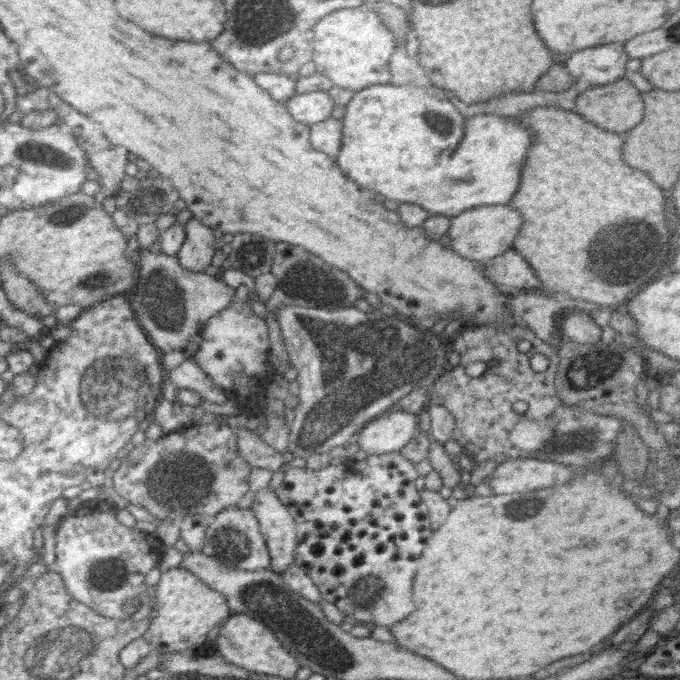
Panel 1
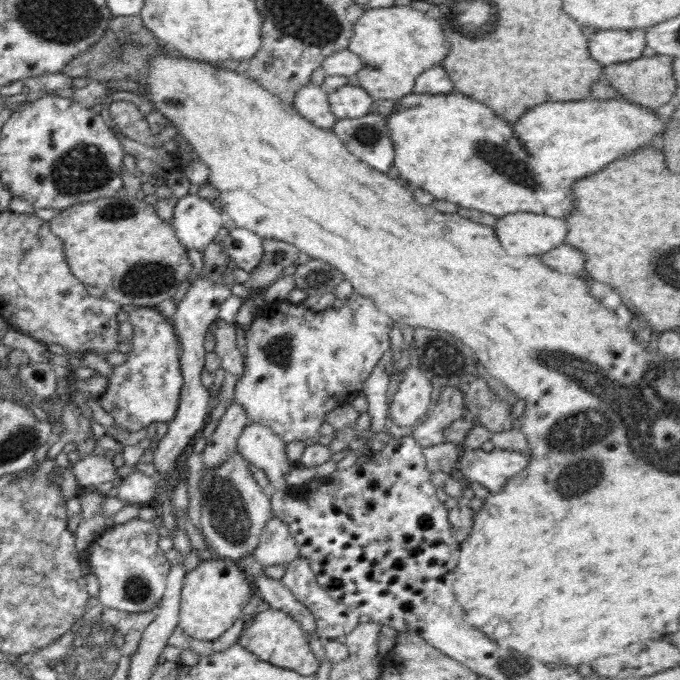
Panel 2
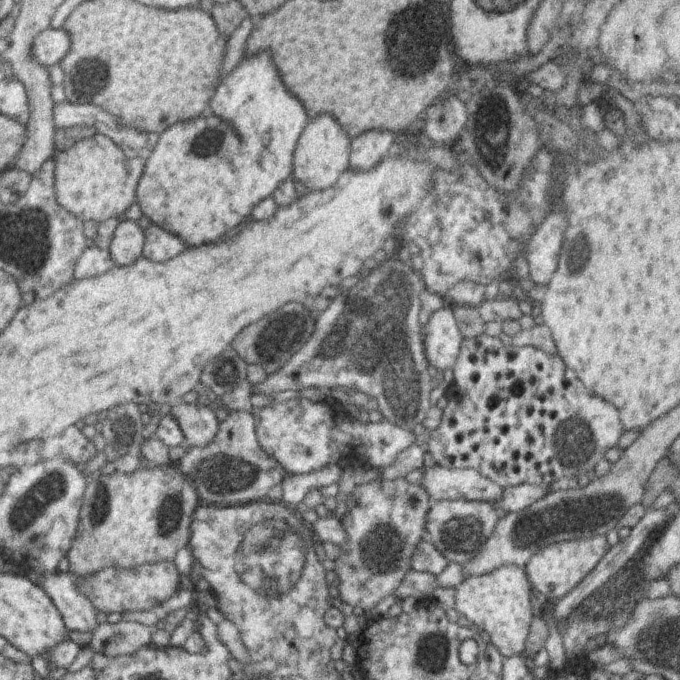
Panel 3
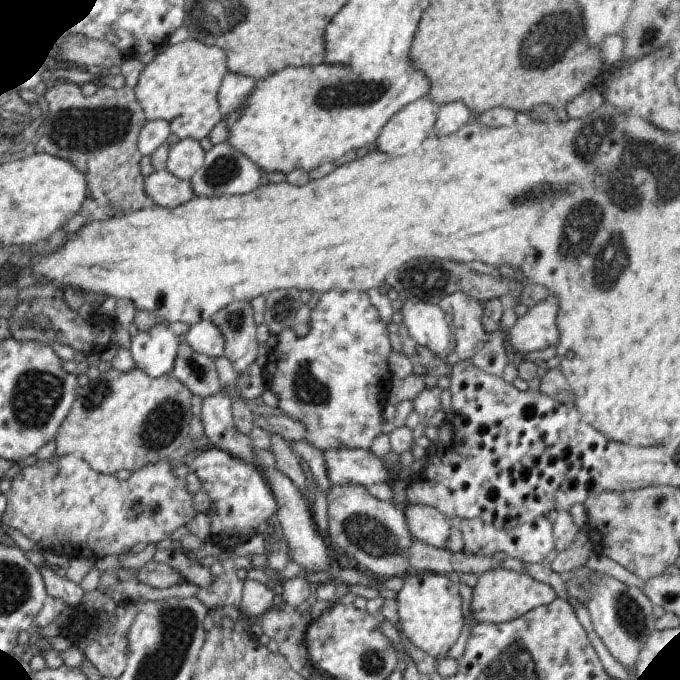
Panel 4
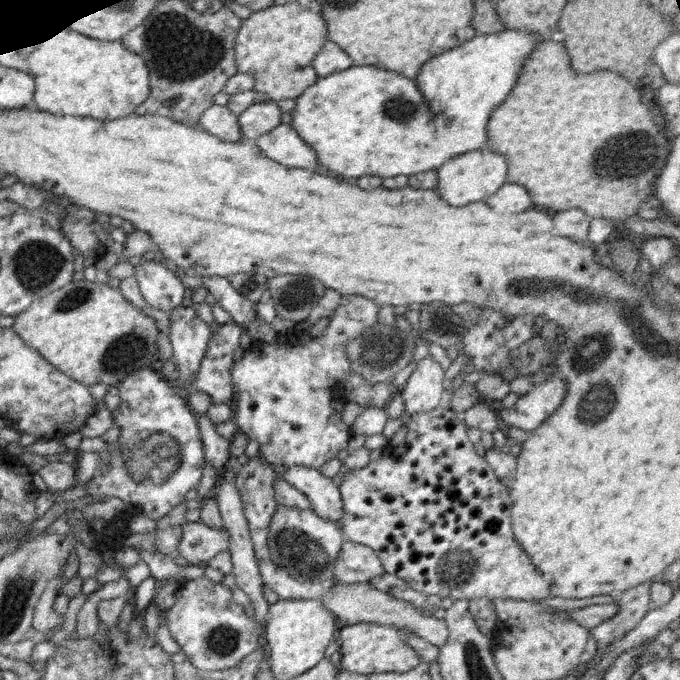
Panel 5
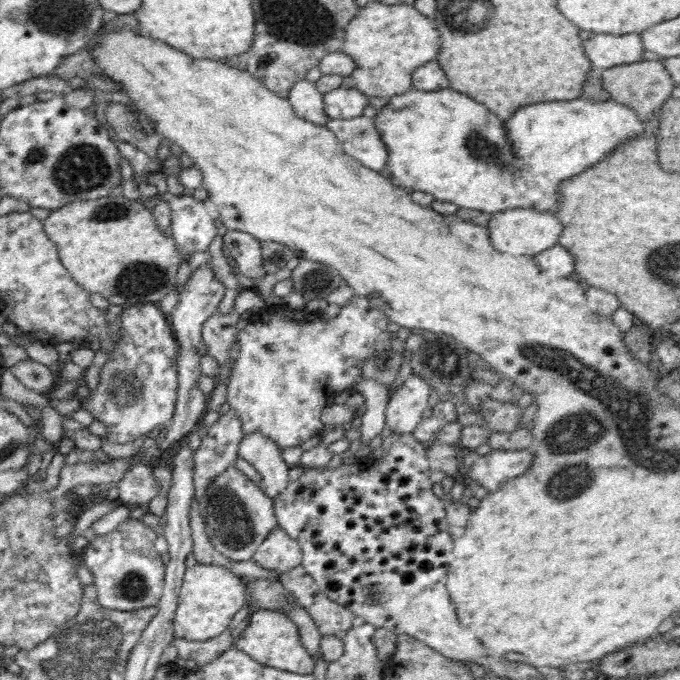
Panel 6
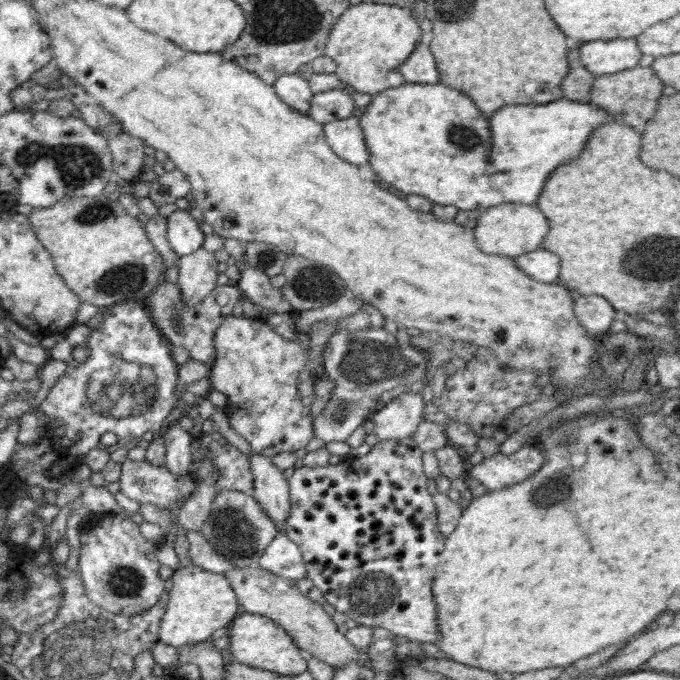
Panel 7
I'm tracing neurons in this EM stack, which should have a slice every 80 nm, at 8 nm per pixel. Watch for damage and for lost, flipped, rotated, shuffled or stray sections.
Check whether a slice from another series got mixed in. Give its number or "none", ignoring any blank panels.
none

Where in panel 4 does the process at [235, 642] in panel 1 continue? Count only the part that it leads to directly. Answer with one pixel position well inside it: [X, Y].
[500, 595]

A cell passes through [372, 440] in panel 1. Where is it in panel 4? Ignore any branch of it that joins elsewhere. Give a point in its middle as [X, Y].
[427, 325]

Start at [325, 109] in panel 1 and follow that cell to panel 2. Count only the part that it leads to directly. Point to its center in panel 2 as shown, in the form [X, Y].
[348, 102]

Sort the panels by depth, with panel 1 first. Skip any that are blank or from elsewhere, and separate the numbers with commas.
1, 3, 7, 5, 6, 2, 4

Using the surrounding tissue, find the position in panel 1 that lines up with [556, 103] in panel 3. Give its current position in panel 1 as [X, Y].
[653, 409]

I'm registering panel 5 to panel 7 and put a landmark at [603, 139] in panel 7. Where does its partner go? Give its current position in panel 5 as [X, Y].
[521, 63]

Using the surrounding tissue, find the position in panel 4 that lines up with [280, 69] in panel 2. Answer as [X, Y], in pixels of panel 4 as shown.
[109, 187]

